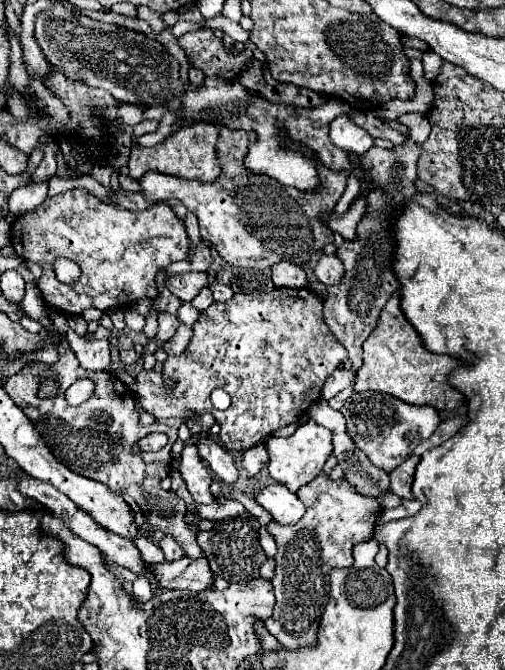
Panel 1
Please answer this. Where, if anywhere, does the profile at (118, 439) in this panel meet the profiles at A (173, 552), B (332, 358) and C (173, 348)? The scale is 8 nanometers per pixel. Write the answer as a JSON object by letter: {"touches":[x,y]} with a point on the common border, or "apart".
{"A":{"touches":[175,541]},"B":{"touches":[132,393]},"C":"apart"}

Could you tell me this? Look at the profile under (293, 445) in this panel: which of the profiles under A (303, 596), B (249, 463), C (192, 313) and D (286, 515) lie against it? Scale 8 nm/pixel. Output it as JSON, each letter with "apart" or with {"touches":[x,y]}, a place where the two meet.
{"A":{"touches":[309,483]},"B":{"touches":[267,452]},"C":"apart","D":{"touches":[285,486]}}

